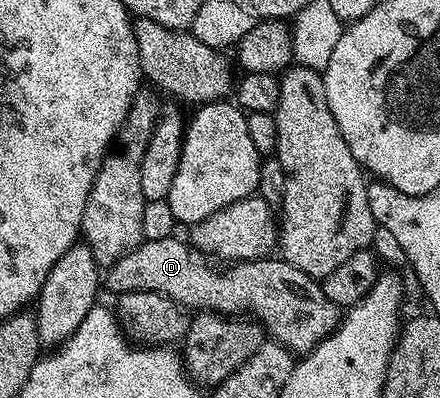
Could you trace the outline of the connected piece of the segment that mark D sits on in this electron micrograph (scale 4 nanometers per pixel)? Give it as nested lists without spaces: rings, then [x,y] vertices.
[[[166,236],[156,240],[144,240],[129,254],[122,256],[116,264],[110,265],[105,272],[105,288],[114,294],[124,292],[156,292],[168,296],[184,310],[195,312],[217,312],[225,316],[238,317],[250,314],[263,325],[264,333],[293,354],[306,354],[315,349],[316,344],[333,332],[341,319],[338,304],[325,298],[322,283],[316,277],[297,270],[297,266],[287,263],[282,258],[264,258],[261,260],[237,260],[228,263],[227,268],[218,268],[206,252],[199,251],[186,239]]]

